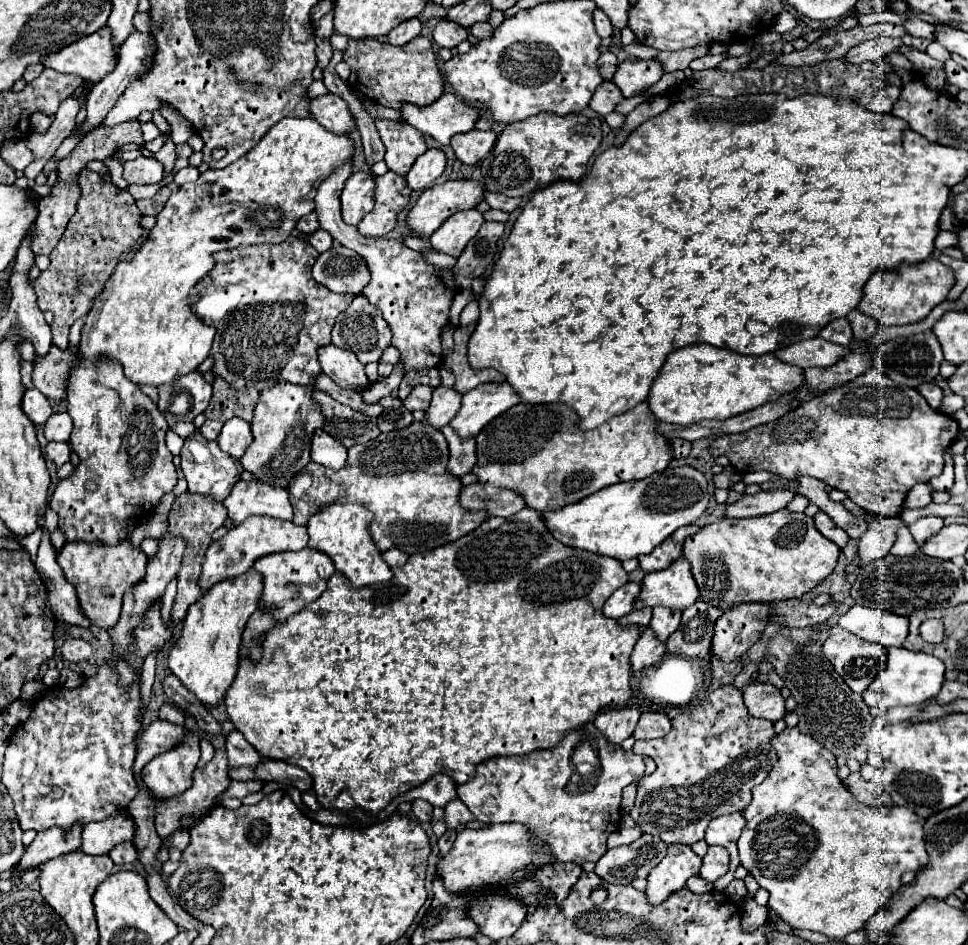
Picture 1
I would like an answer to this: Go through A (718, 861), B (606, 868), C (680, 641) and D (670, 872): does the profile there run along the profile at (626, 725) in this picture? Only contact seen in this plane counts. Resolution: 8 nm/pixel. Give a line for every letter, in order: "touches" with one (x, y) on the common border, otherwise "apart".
A: apart
B: apart
C: apart
D: apart

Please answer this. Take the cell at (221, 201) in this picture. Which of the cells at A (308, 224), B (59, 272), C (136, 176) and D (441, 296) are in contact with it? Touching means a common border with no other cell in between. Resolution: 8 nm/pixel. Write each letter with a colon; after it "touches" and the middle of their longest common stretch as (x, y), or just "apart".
A: touches (302, 216)
B: touches (104, 287)
C: apart
D: touches (324, 179)

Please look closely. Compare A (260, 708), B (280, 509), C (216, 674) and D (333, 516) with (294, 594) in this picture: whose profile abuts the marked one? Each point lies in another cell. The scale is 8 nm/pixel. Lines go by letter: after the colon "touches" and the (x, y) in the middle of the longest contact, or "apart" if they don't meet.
A: touches (309, 602)
B: apart
C: touches (262, 584)
D: touches (325, 553)

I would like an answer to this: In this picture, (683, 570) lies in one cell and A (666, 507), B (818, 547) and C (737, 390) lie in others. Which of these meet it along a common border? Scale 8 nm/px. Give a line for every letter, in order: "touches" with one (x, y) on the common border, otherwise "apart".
A: apart
B: touches (692, 575)
C: apart

